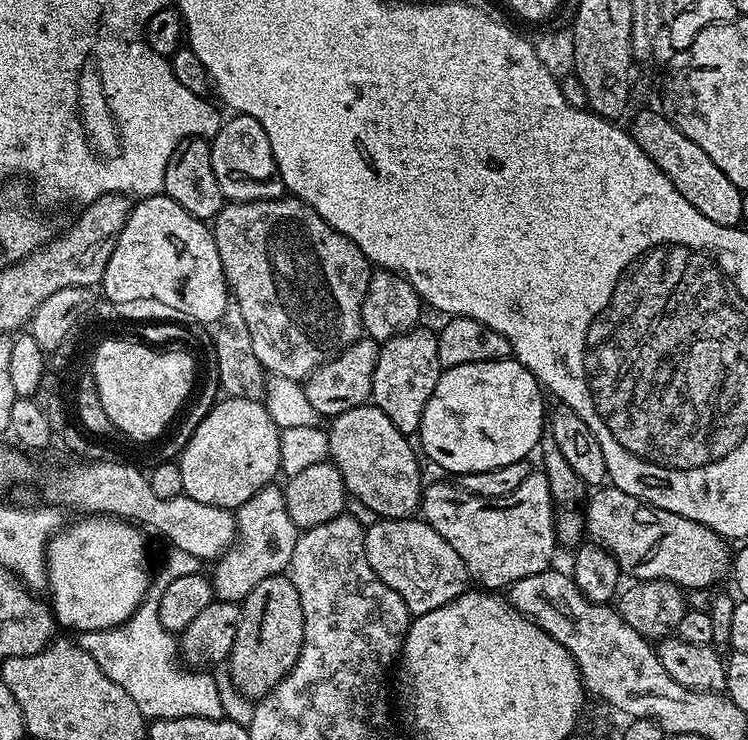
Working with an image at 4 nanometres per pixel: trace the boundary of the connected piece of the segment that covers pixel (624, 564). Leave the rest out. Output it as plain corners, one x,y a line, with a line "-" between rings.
600,486
587,497
583,505
584,531
593,544
604,547
616,559
621,573
636,580
668,580
685,590
712,588
730,572
730,548
724,537
710,530
705,524
682,518
682,514
670,514
670,510
655,508
630,494
611,486

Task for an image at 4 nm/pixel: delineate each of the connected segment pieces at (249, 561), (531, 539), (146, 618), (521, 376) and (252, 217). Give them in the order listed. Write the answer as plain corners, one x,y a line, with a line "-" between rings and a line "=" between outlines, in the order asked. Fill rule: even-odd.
276,482
258,490
258,494
254,494
254,498
242,502
242,506
235,509
234,515
236,518
235,541
232,547
225,550
220,559
215,561
213,568
216,569
210,572
210,579
215,599
240,602
250,594
250,590
254,590
254,586
258,586
258,582
271,576
281,575
291,565
298,529
286,510
283,487
=
529,471
526,482
522,482
522,486
502,498
478,498
462,491
455,483
432,484
429,488
427,485
420,497
419,511
424,523
438,530
438,534
442,534
442,538
446,538
450,546
454,546
469,577
475,583
477,580
481,589
504,590
522,578
530,578
530,574
542,574
553,567
552,555
558,549
556,510
550,494
550,482
544,477
543,471
=
169,547
167,551
168,557
160,573
157,576
155,573
155,586
149,587
148,595
136,607
132,617
113,628
81,632
78,643
82,650
86,650
86,654
90,654
90,658
94,658
94,662
98,662
98,666
102,666
102,674
106,674
110,682
118,682
118,686
122,686
122,690
134,698
134,706
138,706
138,710
142,710
149,721
174,718
223,720
224,711
214,678
207,671
185,667
178,655
177,637
165,630
162,618
158,618
158,606
162,602
164,588
170,586
174,578
200,572
202,561
194,558
194,554
186,554
186,550
=
509,358
507,360
487,360
486,362
466,362
462,366
454,366
453,368
445,368
440,373
438,378
438,386
434,386
434,394
430,394
430,402
426,402
426,410
422,414
422,422
420,423
420,431
418,433
418,439
420,439
419,447
422,449
424,447
424,452
437,464
440,468
445,468
448,472
456,472
455,474
463,474
466,472
481,472
482,470
494,470
498,466
510,466
510,462
518,462
519,460
528,460
529,457
537,451
538,445
540,443
540,437
545,435
546,432
546,408
544,412
544,396
546,397
545,389
542,387
539,380
537,380
534,373
528,369
524,364
521,364
519,360
515,358
=
295,198
228,202
214,218
212,237
216,239
218,258
222,262
222,270
230,289
231,299
234,301
234,307
242,310
242,318
246,318
246,330
250,330
250,342
254,342
254,354
258,354
258,362
264,367
265,373
290,378
294,382
303,382
323,364
336,359
355,340
361,339
362,302
374,271
373,265
369,264
367,258
362,254
362,250
358,250
358,246
354,246
354,242
350,242
350,238
335,232
310,205

